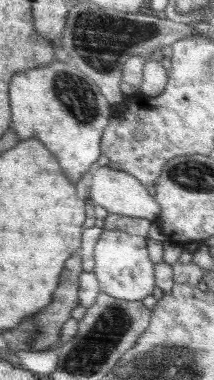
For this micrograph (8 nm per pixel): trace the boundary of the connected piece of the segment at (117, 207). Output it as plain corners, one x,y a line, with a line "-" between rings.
95,166
92,172
93,182
88,200
94,205
102,206
110,214
156,221
159,204
135,176
109,166

